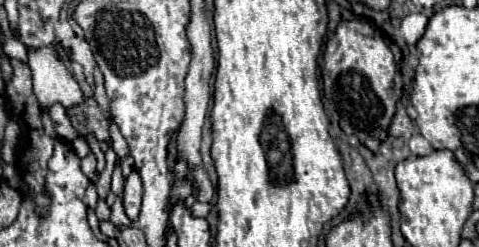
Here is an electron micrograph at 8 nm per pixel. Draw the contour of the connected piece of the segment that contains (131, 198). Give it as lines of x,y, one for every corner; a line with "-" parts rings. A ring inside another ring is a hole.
133,170
129,178
125,180
125,192
123,192
123,206
125,214
129,216
131,222
137,222
139,218
139,208
141,208
141,196
143,196
143,184
139,174

